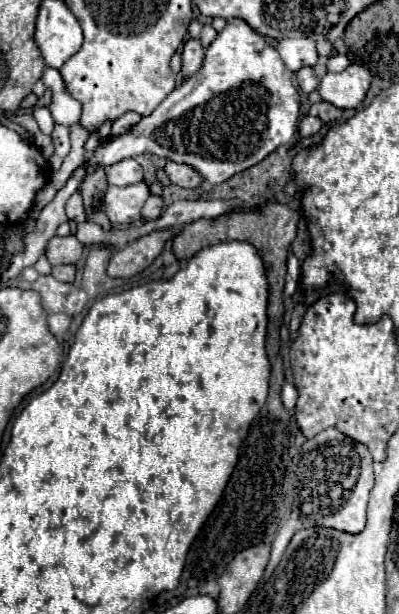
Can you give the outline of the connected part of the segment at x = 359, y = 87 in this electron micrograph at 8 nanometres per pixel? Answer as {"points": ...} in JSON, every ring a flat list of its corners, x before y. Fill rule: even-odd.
{"points":[[351,64,339,74,325,74,317,92,325,102,339,108,359,108,371,84,371,72,365,66]]}

